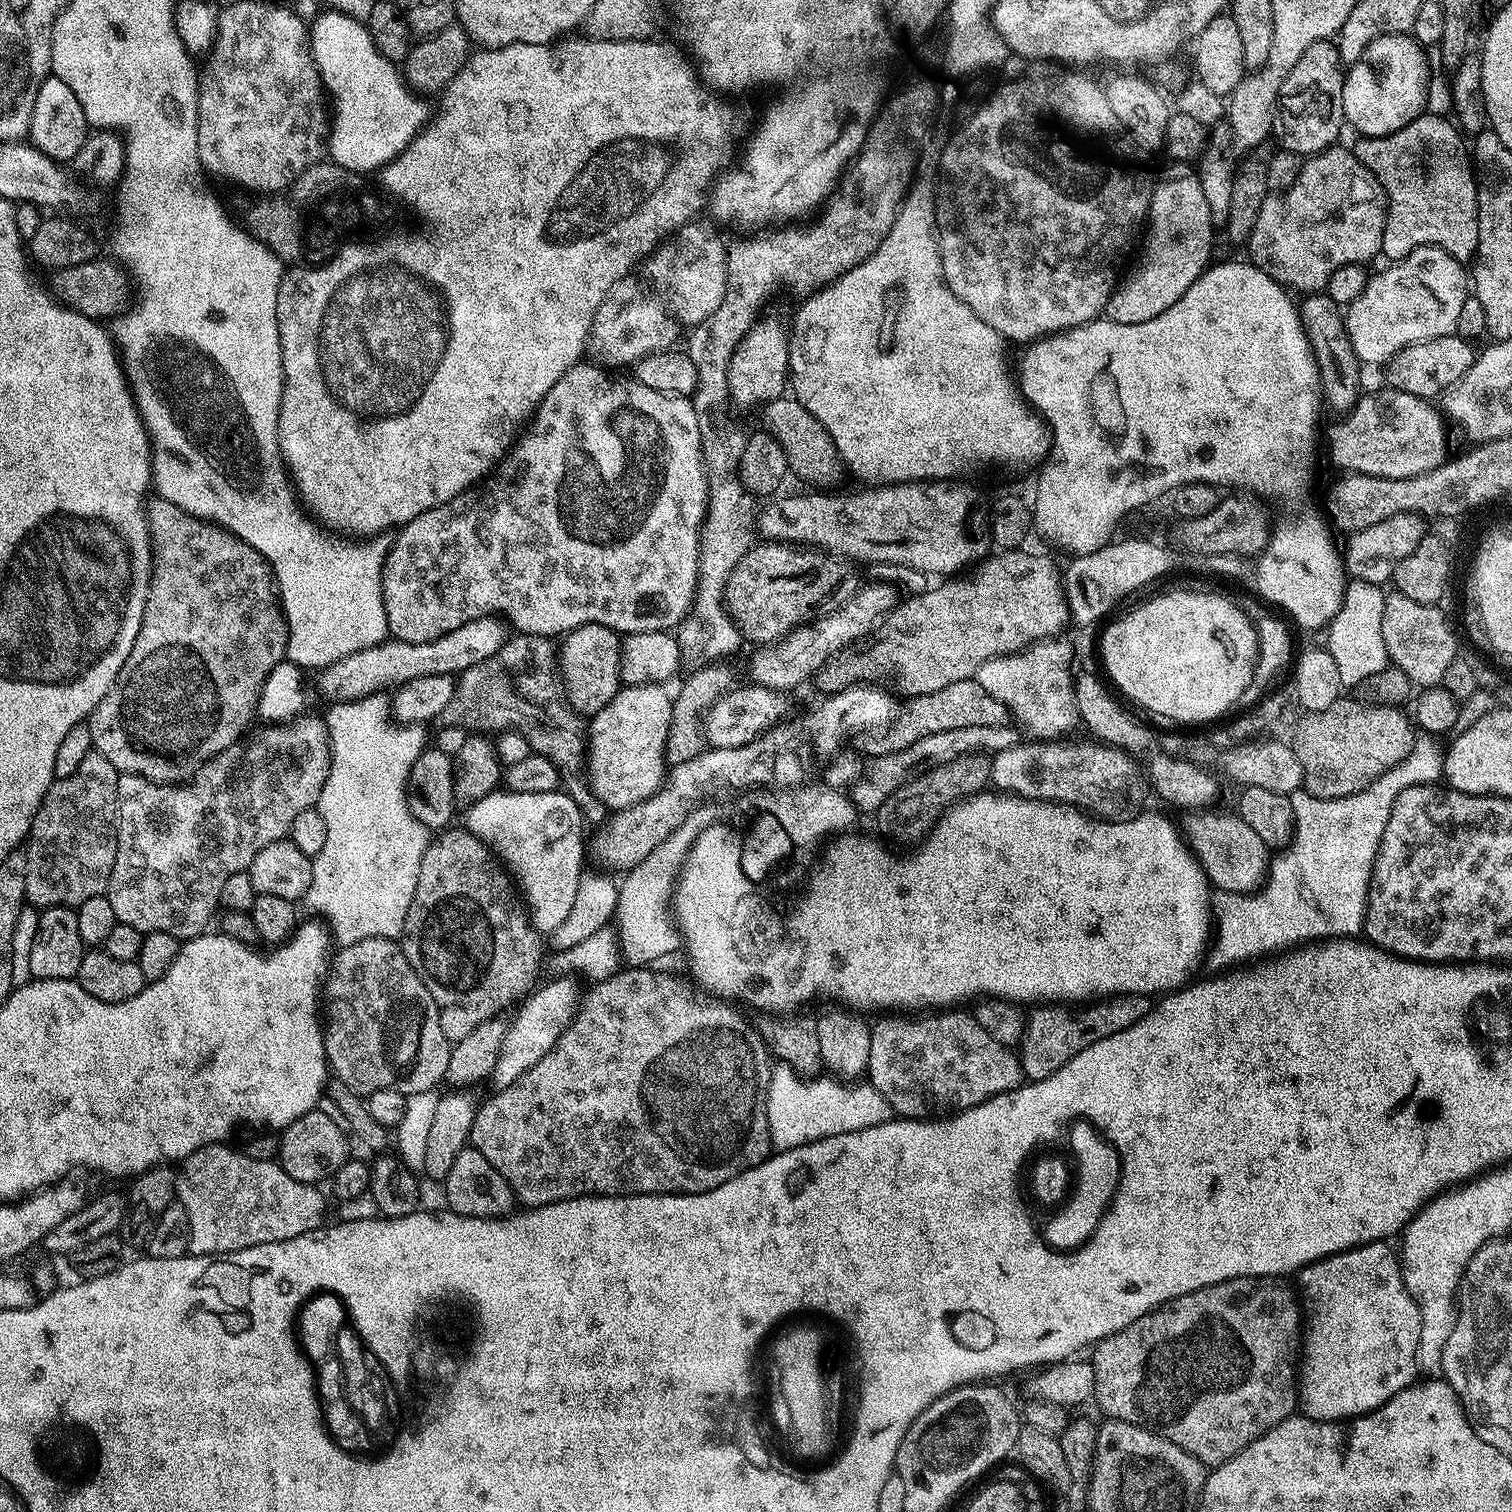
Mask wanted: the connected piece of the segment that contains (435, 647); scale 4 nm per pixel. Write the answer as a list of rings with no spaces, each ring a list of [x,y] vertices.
[[[495,616],[478,618],[474,622],[466,622],[466,626],[458,626],[458,630],[450,630],[450,634],[442,634],[434,642],[402,642],[386,639],[380,644],[362,648],[338,661],[329,663],[319,674],[320,692],[328,702],[342,700],[361,700],[367,696],[383,693],[384,688],[395,689],[414,678],[430,678],[431,676],[451,676],[466,671],[478,662],[486,662],[504,644],[506,624]]]

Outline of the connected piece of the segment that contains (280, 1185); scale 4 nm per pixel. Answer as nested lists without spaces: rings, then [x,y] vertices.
[[[221,1142],[219,1144],[208,1144],[205,1148],[198,1149],[179,1165],[176,1172],[176,1200],[186,1210],[186,1214],[190,1218],[190,1246],[188,1250],[191,1255],[221,1256],[238,1250],[246,1250],[250,1246],[262,1246],[270,1242],[286,1242],[286,1238],[298,1238],[298,1234],[306,1234],[325,1223],[324,1196],[319,1192],[321,1189],[317,1185],[298,1182],[298,1178],[290,1178],[290,1174],[286,1174],[286,1170],[282,1170],[276,1160],[258,1162],[254,1158],[250,1158],[247,1151],[235,1152],[234,1149],[227,1148],[228,1146],[227,1143]]]

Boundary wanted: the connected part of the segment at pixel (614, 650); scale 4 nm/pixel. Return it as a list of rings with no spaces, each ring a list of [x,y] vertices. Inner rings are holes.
[[[587,624],[578,626],[567,633],[558,644],[558,679],[562,685],[564,698],[573,712],[579,712],[581,717],[590,718],[614,694],[620,691],[620,641],[621,633],[613,628]]]

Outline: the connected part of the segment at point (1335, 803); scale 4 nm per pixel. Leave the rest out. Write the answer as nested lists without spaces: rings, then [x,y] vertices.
[[[1432,734],[1417,735],[1409,755],[1360,792],[1333,800],[1314,798],[1303,790],[1291,793],[1292,813],[1296,823],[1292,842],[1271,857],[1268,878],[1259,892],[1224,894],[1215,901],[1218,917],[1214,926],[1214,948],[1216,944],[1218,951],[1233,952],[1240,959],[1237,961],[1244,962],[1247,956],[1258,958],[1262,952],[1271,953],[1301,942],[1359,933],[1364,927],[1364,912],[1368,908],[1368,887],[1374,858],[1398,794],[1412,784],[1437,783],[1444,775],[1445,749],[1436,740],[1439,739]]]

